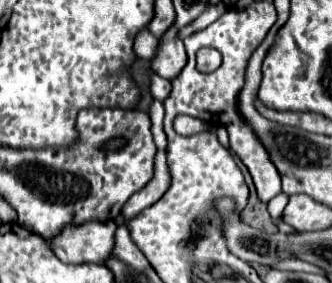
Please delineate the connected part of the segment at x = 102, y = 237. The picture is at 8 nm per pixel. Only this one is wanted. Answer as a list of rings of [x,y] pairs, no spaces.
[[[98,221],[80,225],[80,229],[68,229],[60,233],[56,241],[52,241],[52,249],[64,263],[98,263],[104,265],[112,257],[112,249],[116,245],[116,223],[106,221],[100,225]]]

